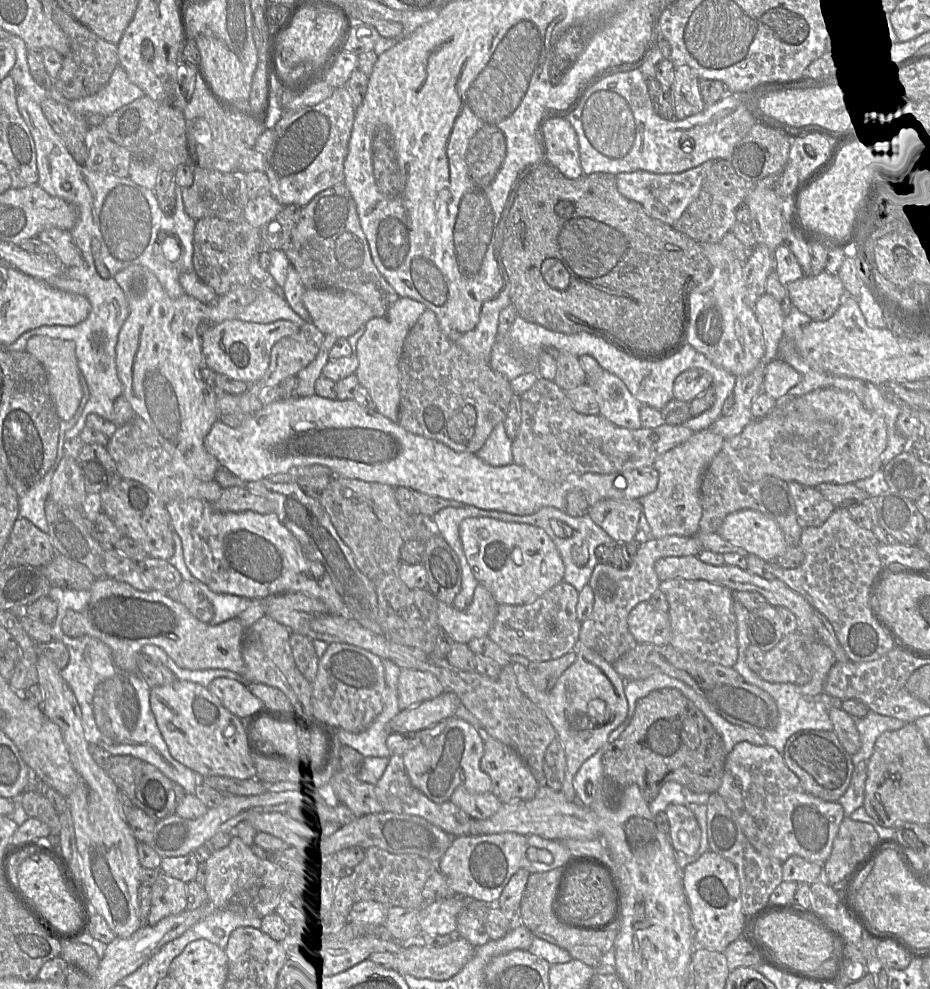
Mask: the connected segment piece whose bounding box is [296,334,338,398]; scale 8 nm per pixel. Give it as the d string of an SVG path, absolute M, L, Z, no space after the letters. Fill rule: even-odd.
M325 335L315 360L298 372L296 397L304 398L315 393L315 383L322 376L322 370L329 361L329 352L337 340L335 335Z

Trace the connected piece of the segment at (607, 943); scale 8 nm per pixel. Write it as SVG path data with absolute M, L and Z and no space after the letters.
M558 867L546 872L531 873L520 900L519 916L521 923L535 936L560 948L568 950L575 945L593 945L609 956L612 952L618 930L590 932L566 927L559 923L554 914L554 904L564 867Z

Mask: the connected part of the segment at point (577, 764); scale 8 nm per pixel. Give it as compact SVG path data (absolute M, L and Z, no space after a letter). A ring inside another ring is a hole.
M578 644L575 650L575 661L561 674L554 687L548 692L541 692L535 688L526 667L518 663L511 664L518 688L543 711L555 729L556 738L563 745L566 768L560 792L570 802L576 796L573 789L575 774L588 758L606 744L609 734L624 722L628 712L628 702L624 693L626 681L615 671L612 664L582 644ZM595 699L606 703L605 725L596 722L589 710L589 703Z

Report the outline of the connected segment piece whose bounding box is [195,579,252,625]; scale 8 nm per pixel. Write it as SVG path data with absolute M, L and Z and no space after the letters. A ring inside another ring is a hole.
M195 579L195 585L213 606L214 616L209 622L211 625L217 625L238 617L248 607L250 600L252 600L231 594L215 593L197 579Z

